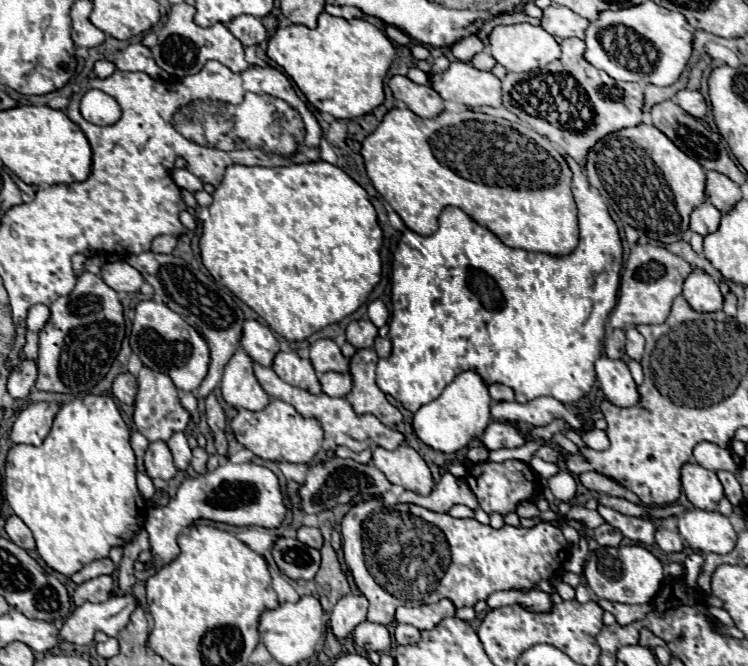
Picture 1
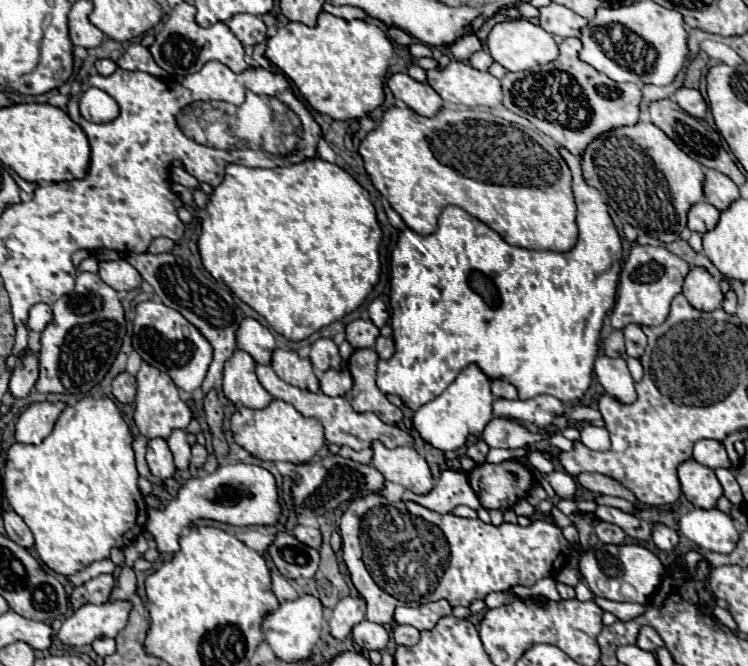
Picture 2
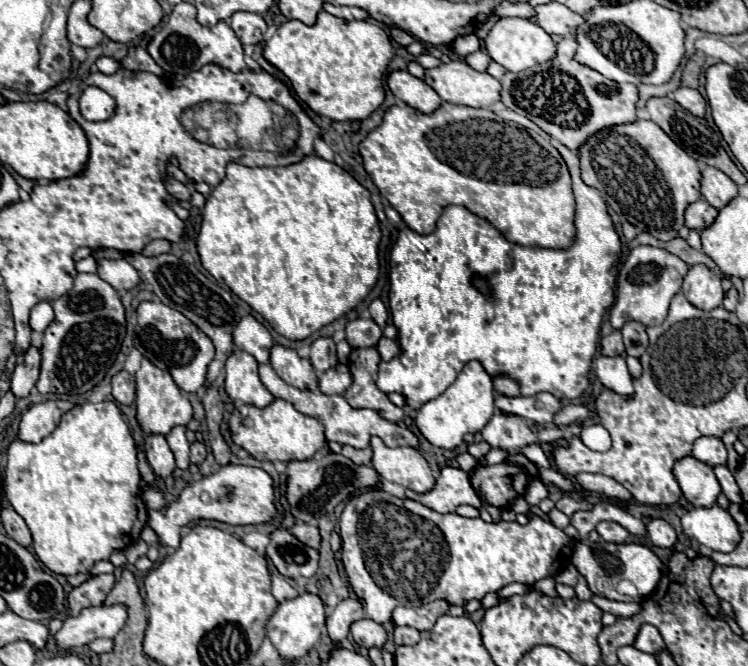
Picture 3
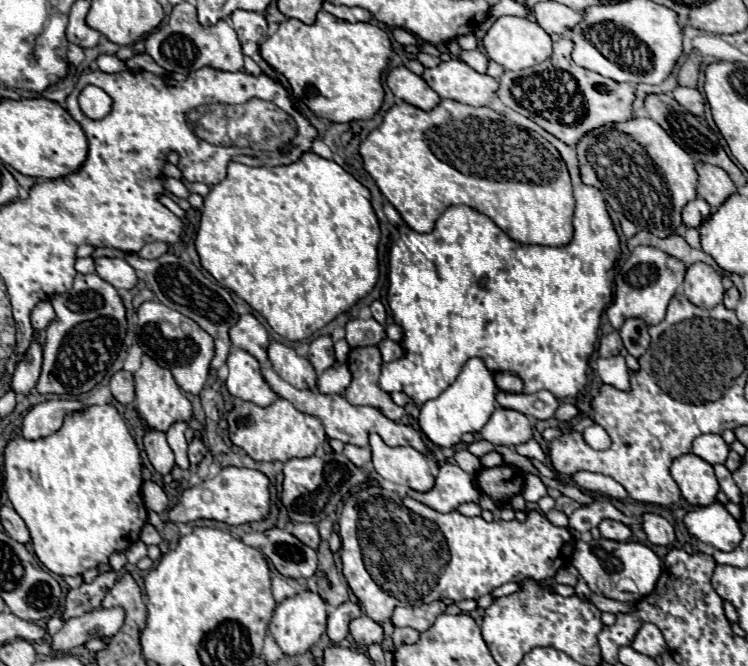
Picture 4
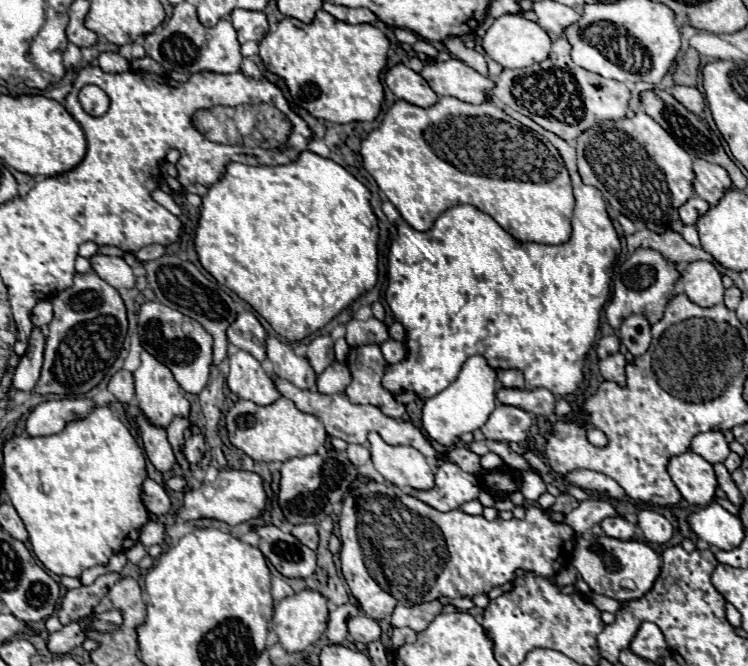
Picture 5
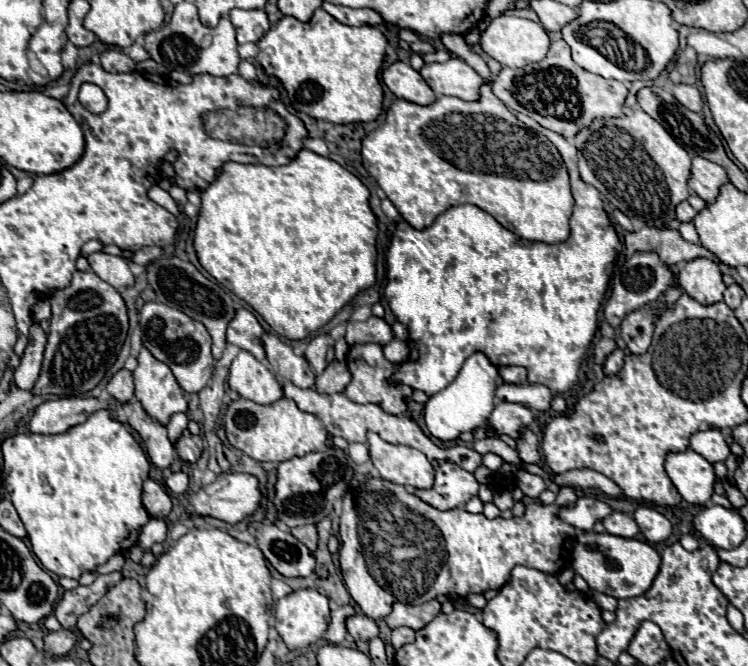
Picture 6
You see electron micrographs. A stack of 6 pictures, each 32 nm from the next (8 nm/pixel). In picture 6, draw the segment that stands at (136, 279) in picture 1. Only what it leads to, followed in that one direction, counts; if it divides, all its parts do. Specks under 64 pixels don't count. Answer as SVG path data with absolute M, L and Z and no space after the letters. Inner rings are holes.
M94 252L86 256L90 268L108 284L112 284L114 288L120 286L132 286L134 284L134 276L130 272L130 266L124 258L120 256L112 256L106 252Z

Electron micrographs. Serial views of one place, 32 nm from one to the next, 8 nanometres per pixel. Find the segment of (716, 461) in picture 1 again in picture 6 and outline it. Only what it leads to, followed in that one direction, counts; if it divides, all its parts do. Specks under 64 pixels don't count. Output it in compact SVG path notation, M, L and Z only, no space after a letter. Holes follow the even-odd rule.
M710 428L710 430L704 430L704 432L696 432L692 438L690 438L690 448L698 454L702 454L708 462L720 462L720 460L726 460L728 454L730 454L730 448L726 446L720 430L716 428Z

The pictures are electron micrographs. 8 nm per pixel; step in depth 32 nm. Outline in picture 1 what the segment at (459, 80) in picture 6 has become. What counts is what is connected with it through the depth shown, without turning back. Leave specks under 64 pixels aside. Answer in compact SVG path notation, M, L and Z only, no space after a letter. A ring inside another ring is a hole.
M454 60L448 70L428 74L430 86L450 102L464 106L494 106L502 104L500 80L492 72L476 70L470 62Z

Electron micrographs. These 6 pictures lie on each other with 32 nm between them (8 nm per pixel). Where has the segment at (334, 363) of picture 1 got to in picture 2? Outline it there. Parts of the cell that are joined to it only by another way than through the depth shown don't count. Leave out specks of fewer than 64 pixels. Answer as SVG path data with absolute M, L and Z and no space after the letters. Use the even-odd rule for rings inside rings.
M320 338L312 344L310 362L312 362L314 370L318 370L318 372L326 372L330 368L338 370L344 366L344 362L338 356L338 346L334 344L332 338Z

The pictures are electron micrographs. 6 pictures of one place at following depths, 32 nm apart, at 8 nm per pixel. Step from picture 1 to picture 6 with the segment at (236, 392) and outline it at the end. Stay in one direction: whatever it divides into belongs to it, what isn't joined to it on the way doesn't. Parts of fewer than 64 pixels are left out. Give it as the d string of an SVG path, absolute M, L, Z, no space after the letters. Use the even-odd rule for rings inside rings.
M242 350L232 360L228 384L242 398L254 400L258 404L272 404L284 396L284 390L278 378L246 350Z

